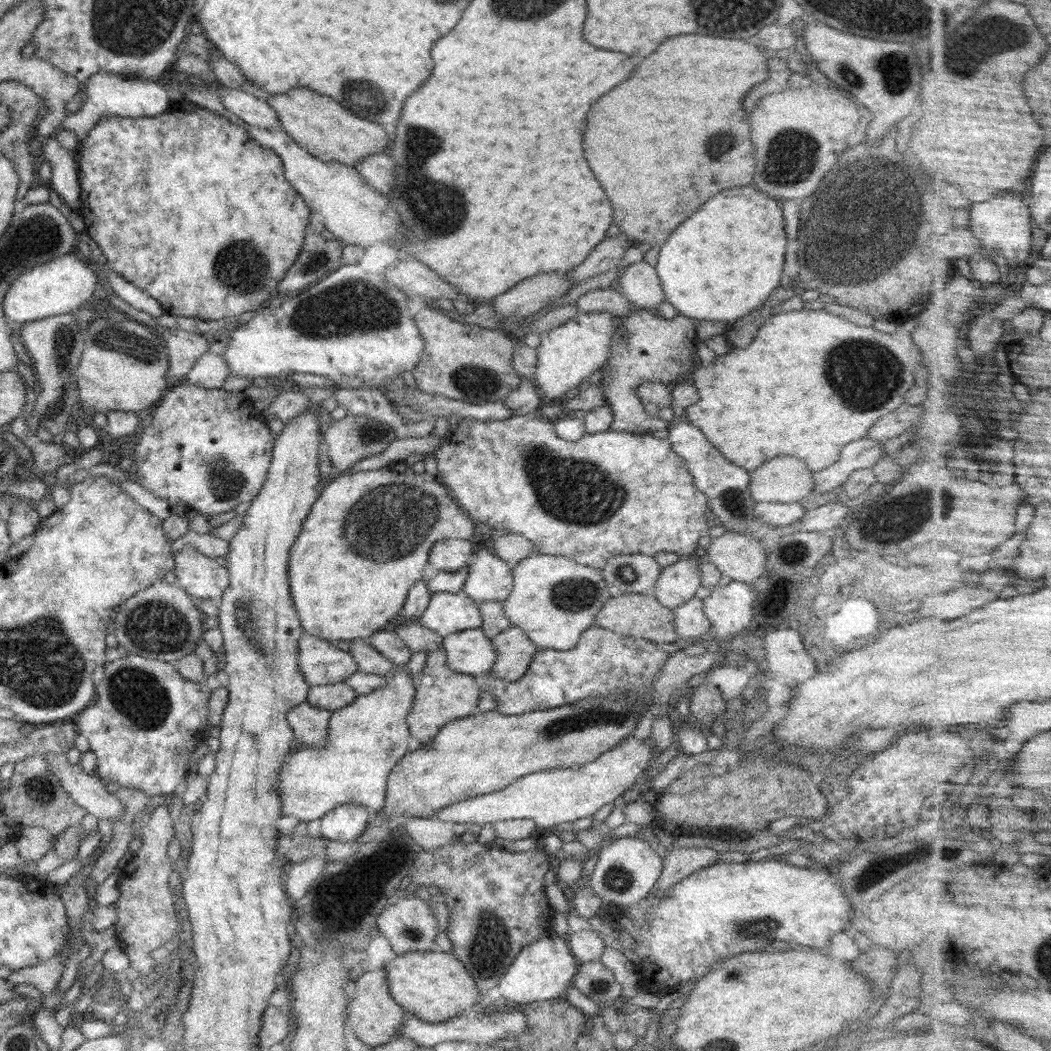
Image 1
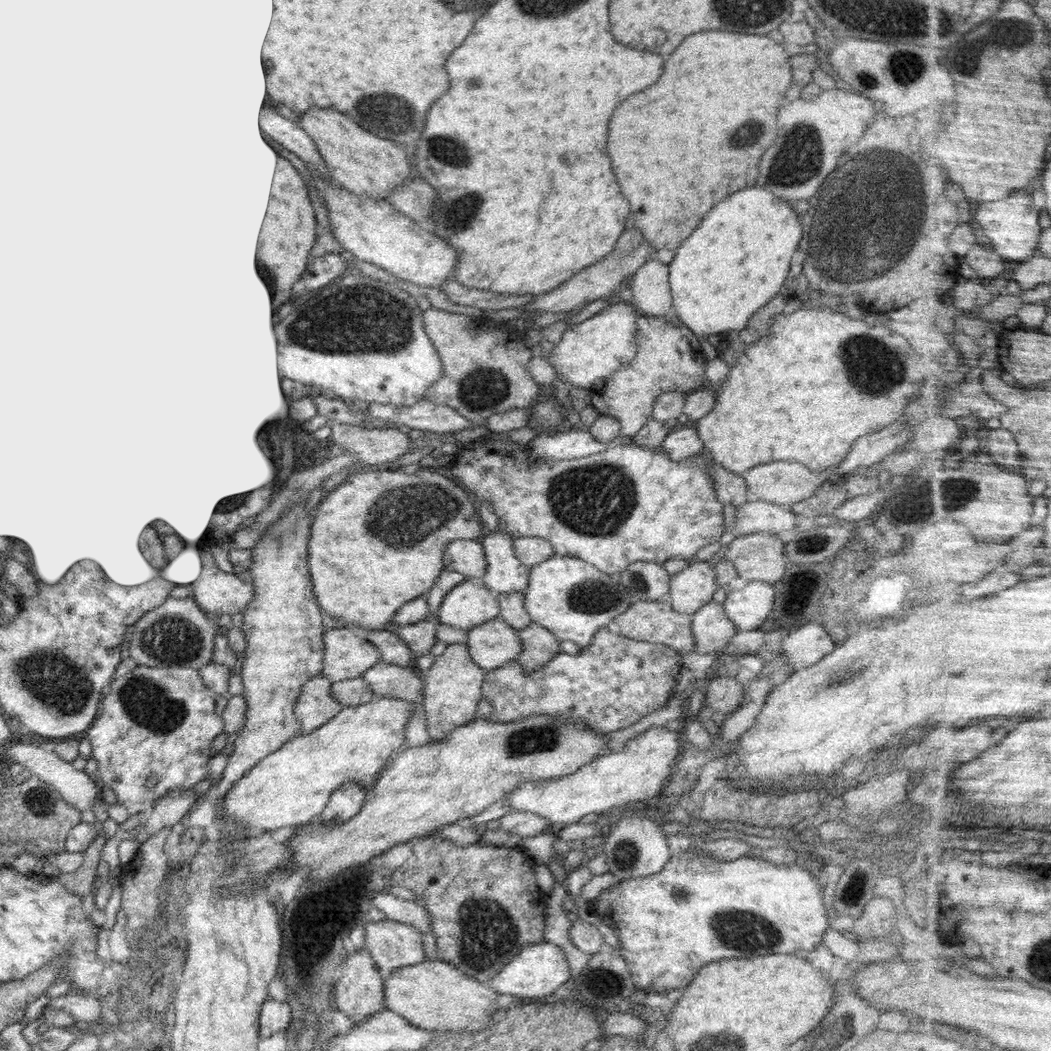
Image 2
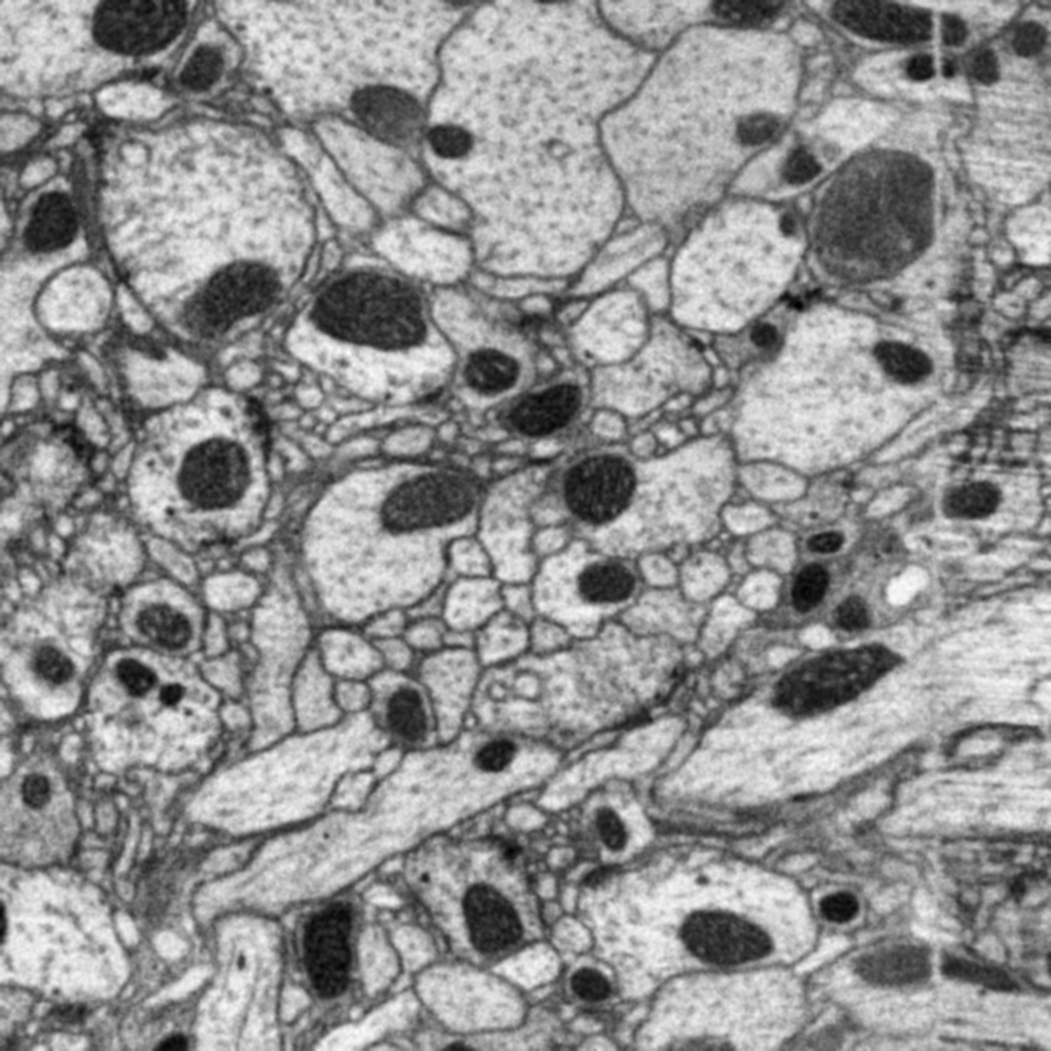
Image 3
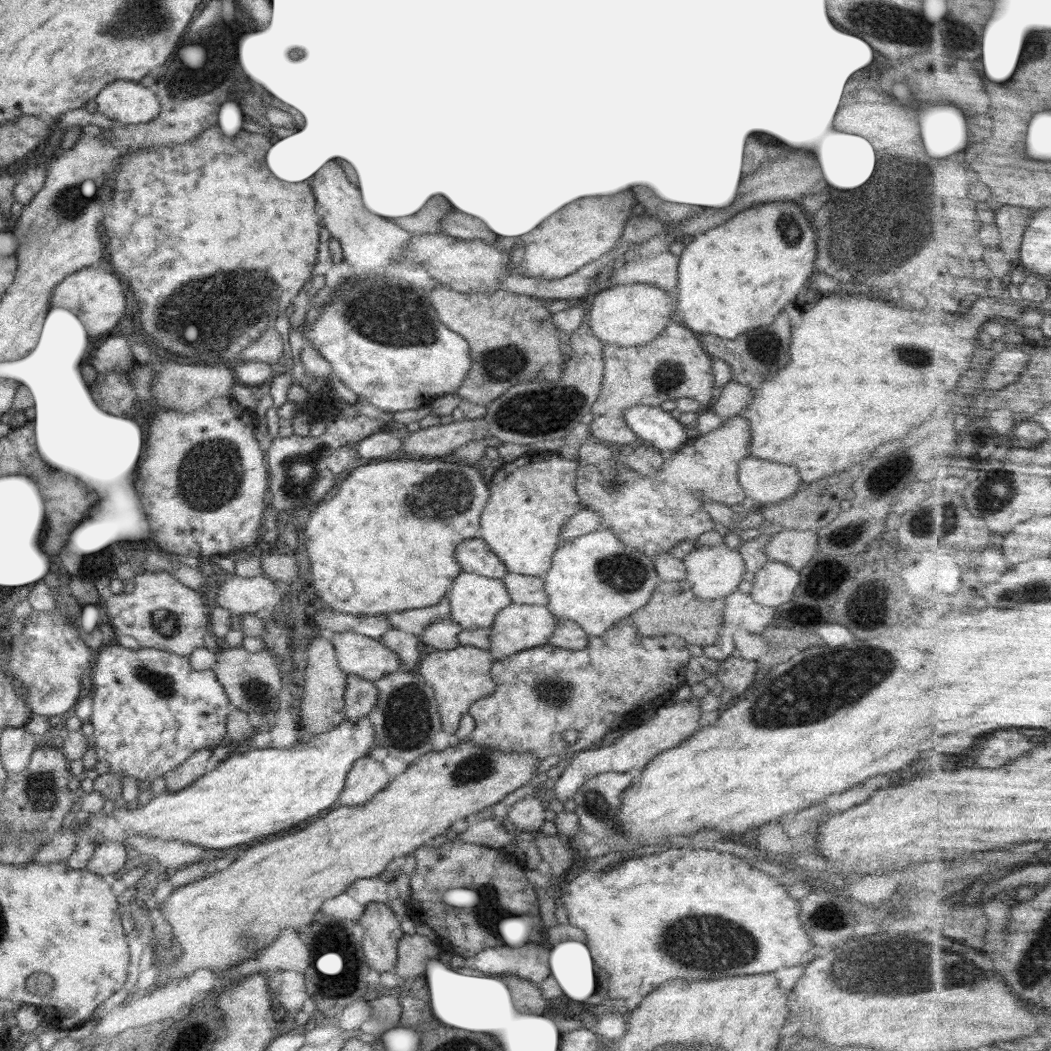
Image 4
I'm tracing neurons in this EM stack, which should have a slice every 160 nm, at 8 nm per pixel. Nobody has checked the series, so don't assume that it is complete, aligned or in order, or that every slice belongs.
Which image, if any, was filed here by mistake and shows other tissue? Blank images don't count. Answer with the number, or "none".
none

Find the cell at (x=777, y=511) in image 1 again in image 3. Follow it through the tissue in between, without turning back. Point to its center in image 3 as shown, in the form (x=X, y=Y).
(x=745, y=519)

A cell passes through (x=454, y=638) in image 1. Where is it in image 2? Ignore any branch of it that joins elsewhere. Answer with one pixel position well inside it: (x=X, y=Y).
(x=490, y=647)

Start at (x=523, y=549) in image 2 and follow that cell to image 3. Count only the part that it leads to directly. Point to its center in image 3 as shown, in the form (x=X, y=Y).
(x=550, y=540)

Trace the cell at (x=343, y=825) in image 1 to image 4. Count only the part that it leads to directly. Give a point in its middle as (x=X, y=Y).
(x=366, y=778)

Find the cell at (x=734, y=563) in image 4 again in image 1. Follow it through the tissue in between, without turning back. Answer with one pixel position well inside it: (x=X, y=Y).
(x=678, y=584)

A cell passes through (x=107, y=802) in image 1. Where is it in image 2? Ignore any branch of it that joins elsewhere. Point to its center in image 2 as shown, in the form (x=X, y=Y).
(x=79, y=789)

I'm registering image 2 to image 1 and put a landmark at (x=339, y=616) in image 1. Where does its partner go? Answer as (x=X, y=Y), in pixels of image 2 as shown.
(x=350, y=613)

